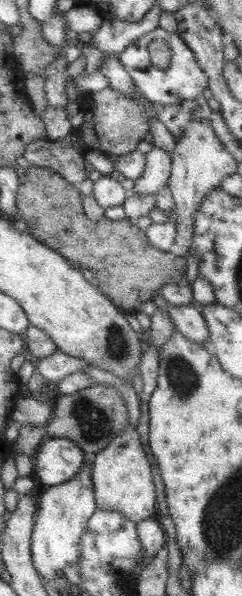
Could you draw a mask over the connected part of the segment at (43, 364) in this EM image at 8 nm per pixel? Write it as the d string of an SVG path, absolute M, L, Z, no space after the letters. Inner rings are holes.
M57 351L49 357L37 360L35 368L45 382L59 384L68 376L84 373L87 368L92 367L83 360Z

